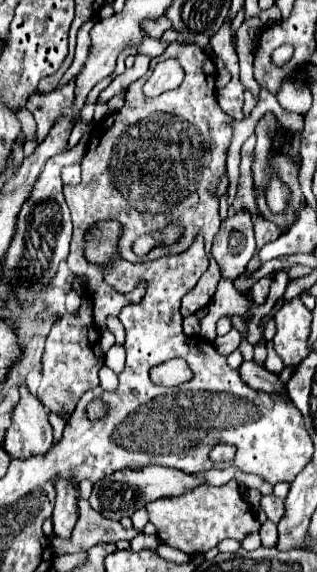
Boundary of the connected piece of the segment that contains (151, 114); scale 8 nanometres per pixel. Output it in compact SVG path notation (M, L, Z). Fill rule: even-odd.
M171 42L159 58L151 59L147 73L129 86L125 106L95 124L89 150L81 160L81 182L77 186L63 186L63 194L73 218L73 242L67 264L73 274L81 274L87 280L87 294L93 298L95 328L99 328L99 332L105 330L105 320L109 316L119 316L123 306L137 304L145 296L143 284L129 294L119 294L103 280L101 268L85 260L85 230L93 228L101 220L117 220L121 224L121 240L135 240L145 232L165 228L169 222L185 226L185 236L179 240L179 244L169 248L155 248L145 260L157 260L173 252L185 252L193 244L195 236L201 234L205 238L209 268L199 278L197 286L183 296L181 316L191 316L197 310L205 308L215 294L221 276L219 266L211 258L211 244L219 232L221 220L219 202L213 192L225 172L227 146L231 140L231 132L225 132L225 112L215 100L215 76L217 68L213 60L205 56L199 46L183 46L179 42ZM165 58L177 58L185 72L185 78L175 90L163 92L161 96L147 100L141 88L155 66ZM193 162L197 164L199 174L195 190L191 190L191 184L181 178L185 170L183 166L191 166Z

